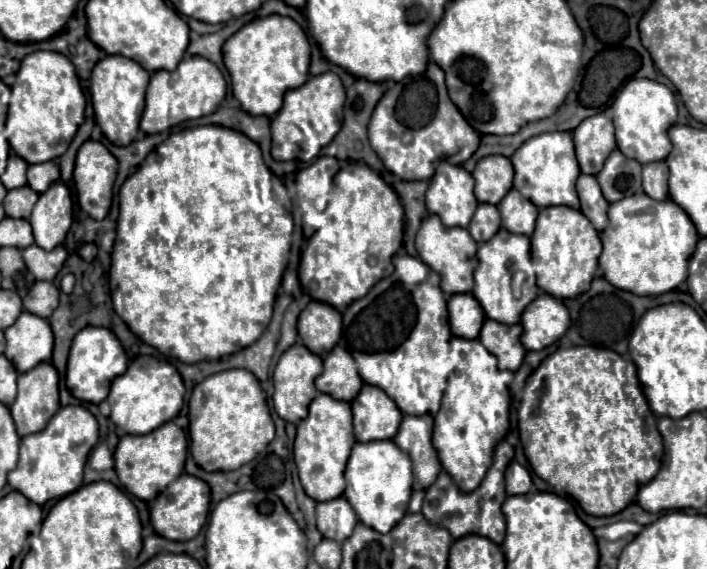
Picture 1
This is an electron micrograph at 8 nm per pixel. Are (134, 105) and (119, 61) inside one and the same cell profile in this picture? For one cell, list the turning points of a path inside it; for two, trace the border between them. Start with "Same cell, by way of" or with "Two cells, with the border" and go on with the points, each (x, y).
Same cell, by way of (142, 88)

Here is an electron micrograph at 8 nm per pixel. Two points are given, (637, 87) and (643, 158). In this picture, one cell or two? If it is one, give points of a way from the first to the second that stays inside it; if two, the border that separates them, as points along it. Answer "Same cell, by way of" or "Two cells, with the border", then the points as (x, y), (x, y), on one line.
Same cell, by way of (642, 131), (654, 148)

